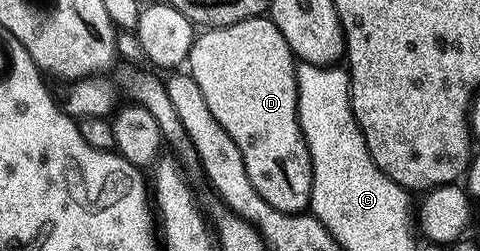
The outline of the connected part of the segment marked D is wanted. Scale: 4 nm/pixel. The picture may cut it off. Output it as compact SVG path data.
M269 17L240 20L231 26L206 28L195 37L194 47L190 49L188 72L200 84L204 101L220 120L228 136L236 140L240 156L244 156L244 166L248 168L248 178L252 186L268 204L285 214L303 213L310 205L312 192L312 160L310 146L304 140L298 123L298 76L296 59L288 48L288 40L276 28Z

